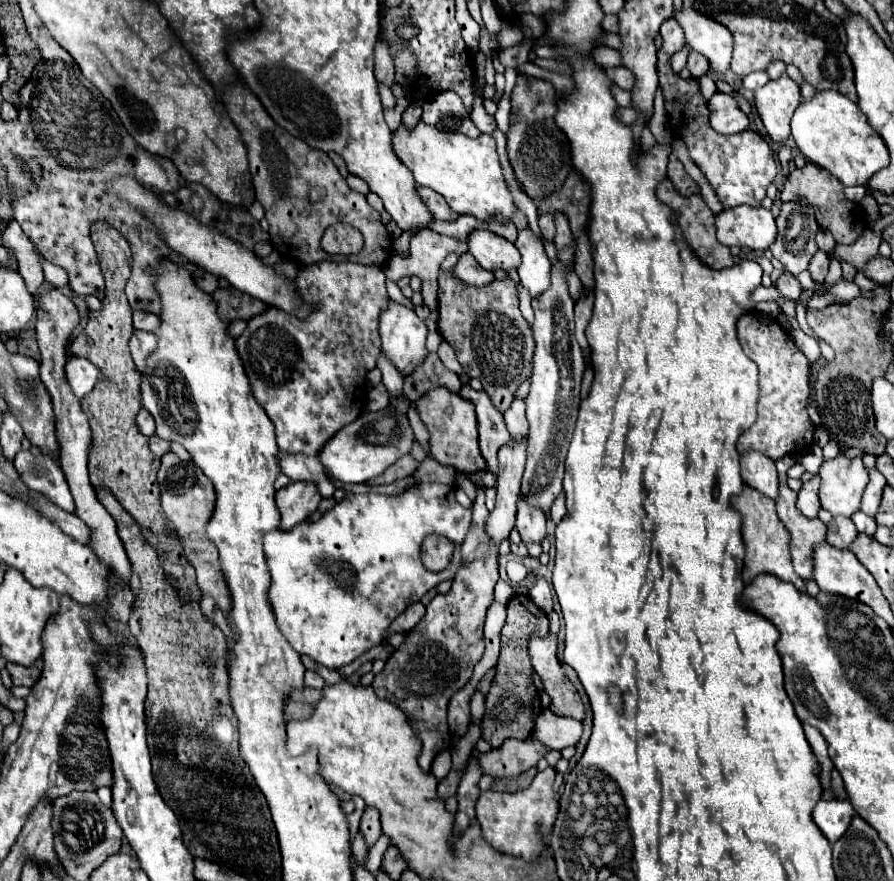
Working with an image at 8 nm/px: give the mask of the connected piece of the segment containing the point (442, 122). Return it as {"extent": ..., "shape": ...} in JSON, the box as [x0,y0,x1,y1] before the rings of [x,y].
{"extent":[421,92,481,138],"shape":[[[443,92],[437,94],[433,100],[423,104],[423,116],[421,120],[425,124],[431,124],[439,130],[447,132],[461,132],[469,138],[477,138],[481,132],[475,128],[475,124],[469,118],[469,112],[465,110],[461,98],[455,92]]]}

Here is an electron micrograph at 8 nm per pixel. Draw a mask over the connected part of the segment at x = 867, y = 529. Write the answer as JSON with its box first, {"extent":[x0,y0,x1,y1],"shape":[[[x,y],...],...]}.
{"extent":[851,510,877,536],"shape":[[[859,510],[852,515],[851,520],[855,524],[859,533],[865,533],[869,536],[873,536],[875,534],[877,523],[873,517],[870,517]]]}

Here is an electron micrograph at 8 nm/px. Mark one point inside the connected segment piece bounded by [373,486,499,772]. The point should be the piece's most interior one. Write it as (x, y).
(436, 658)

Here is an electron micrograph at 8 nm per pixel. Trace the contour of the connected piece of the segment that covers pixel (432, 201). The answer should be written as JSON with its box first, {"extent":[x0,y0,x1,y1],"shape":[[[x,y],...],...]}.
{"extent":[417,186,457,220],"shape":[[[417,186],[417,192],[421,196],[421,200],[425,202],[425,206],[431,210],[431,214],[439,220],[455,220],[457,214],[447,206],[445,198],[441,198],[441,194],[437,194],[435,190],[431,188],[423,188],[423,186]]]}

